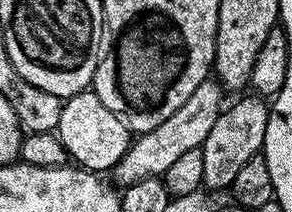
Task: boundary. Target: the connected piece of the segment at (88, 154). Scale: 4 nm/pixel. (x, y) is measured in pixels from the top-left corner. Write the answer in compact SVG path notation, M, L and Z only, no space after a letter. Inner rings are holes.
M91 88L80 90L78 94L72 94L62 101L55 133L57 139L65 145L66 155L77 166L94 172L112 171L128 152L131 141L131 131L125 121L111 112L111 108L107 108L107 104L103 104L103 100L99 100L99 96Z

